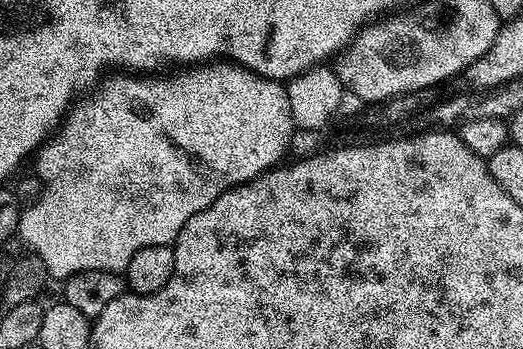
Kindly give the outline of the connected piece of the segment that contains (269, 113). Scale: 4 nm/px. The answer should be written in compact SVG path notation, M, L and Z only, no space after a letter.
M220 61L215 65L204 65L189 71L192 72L188 75L180 75L176 79L122 77L126 79L112 80L106 88L105 86L101 88L102 93L91 103L82 105L80 103L63 124L62 130L37 152L36 174L43 182L42 195L37 203L23 210L18 222L18 235L27 243L25 246L33 254L38 255L40 261L44 261L51 280L64 281L69 275L92 269L125 272L126 266L140 249L148 246L171 246L180 229L188 225L188 220L196 217L196 213L208 209L208 205L212 205L216 197L220 197L233 187L252 181L258 175L263 175L266 171L279 166L287 158L286 150L289 149L294 135L296 136L296 128L292 121L292 109L288 105L288 93L279 80L265 79L264 76L249 71L247 67L240 67L229 61Z

